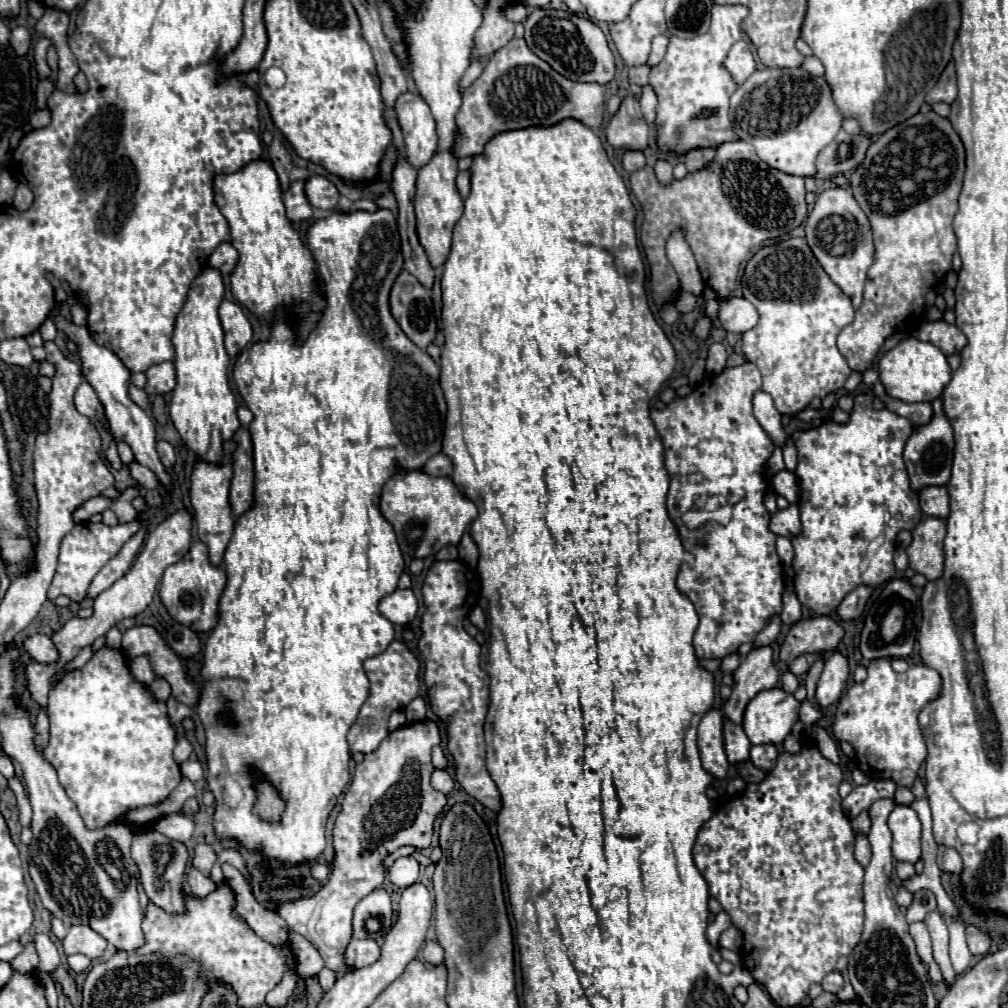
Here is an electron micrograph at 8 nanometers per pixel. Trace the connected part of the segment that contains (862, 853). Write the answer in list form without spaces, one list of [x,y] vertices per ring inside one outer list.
[[[856,835],[856,859],[864,867],[870,863],[870,841],[866,835]]]

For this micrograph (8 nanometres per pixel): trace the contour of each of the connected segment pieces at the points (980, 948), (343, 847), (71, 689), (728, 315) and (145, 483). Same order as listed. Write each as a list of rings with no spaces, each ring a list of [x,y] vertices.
[[[966,925],[966,941],[968,941],[968,949],[972,955],[980,957],[980,955],[986,955],[990,945],[992,945],[992,939],[988,933],[980,931],[976,925]]]
[[[420,721],[420,723],[404,725],[404,727],[392,731],[380,743],[380,747],[376,751],[368,753],[364,757],[364,761],[356,765],[350,789],[346,791],[344,801],[342,801],[342,811],[338,813],[336,823],[334,823],[336,857],[334,857],[334,869],[328,877],[328,883],[318,893],[314,893],[310,897],[300,897],[296,901],[288,901],[278,907],[278,913],[288,923],[288,929],[304,935],[318,949],[326,967],[336,971],[338,975],[344,975],[350,971],[350,967],[346,965],[344,951],[346,951],[346,945],[350,943],[350,937],[352,937],[354,905],[362,897],[366,897],[368,893],[372,893],[376,887],[382,885],[384,873],[386,873],[382,867],[382,859],[388,853],[394,853],[398,847],[412,845],[416,849],[424,849],[432,841],[434,819],[438,813],[442,813],[442,809],[446,805],[446,795],[432,789],[432,785],[430,785],[430,775],[434,771],[434,765],[430,763],[430,749],[438,743],[440,743],[440,733],[438,733],[436,723]]]
[[[102,647],[82,667],[66,675],[50,693],[48,701],[50,741],[44,757],[56,767],[60,783],[76,803],[86,827],[98,829],[118,821],[126,809],[138,809],[164,801],[180,783],[180,767],[172,759],[176,733],[166,715],[166,705],[154,701],[146,687],[134,681],[122,651]]]
[[[728,297],[720,301],[718,321],[726,331],[732,333],[744,333],[758,323],[758,311],[756,307],[746,301],[744,297]]]
[[[132,461],[128,465],[128,469],[130,469],[130,477],[136,479],[142,487],[146,487],[146,489],[156,489],[158,487],[158,479],[156,479],[156,475],[148,467],[140,465],[138,461]]]

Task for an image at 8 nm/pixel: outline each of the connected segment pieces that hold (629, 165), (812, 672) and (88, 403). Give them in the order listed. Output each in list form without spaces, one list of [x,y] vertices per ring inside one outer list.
[[[624,151],[624,159],[622,159],[622,165],[628,173],[634,173],[638,169],[642,169],[646,165],[646,159],[644,159],[644,153],[642,151]]]
[[[818,659],[810,669],[808,669],[808,673],[806,673],[806,689],[808,689],[808,699],[810,699],[810,703],[812,703],[812,699],[814,699],[814,693],[816,693],[816,683],[818,683],[818,677],[820,677],[820,673],[822,673],[822,665],[824,665],[824,661],[822,659]]]
[[[84,381],[84,383],[78,387],[78,391],[76,391],[76,395],[74,395],[74,401],[76,401],[76,409],[78,409],[82,415],[86,415],[86,417],[90,417],[90,419],[98,417],[100,421],[104,421],[104,409],[102,409],[102,405],[100,405],[100,401],[98,401],[98,395],[96,395],[96,391],[92,389],[90,383]]]

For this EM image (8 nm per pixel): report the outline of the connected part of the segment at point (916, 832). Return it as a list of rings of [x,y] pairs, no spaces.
[[[896,805],[890,813],[888,827],[892,831],[892,857],[896,861],[916,863],[920,859],[920,819],[908,805]]]

